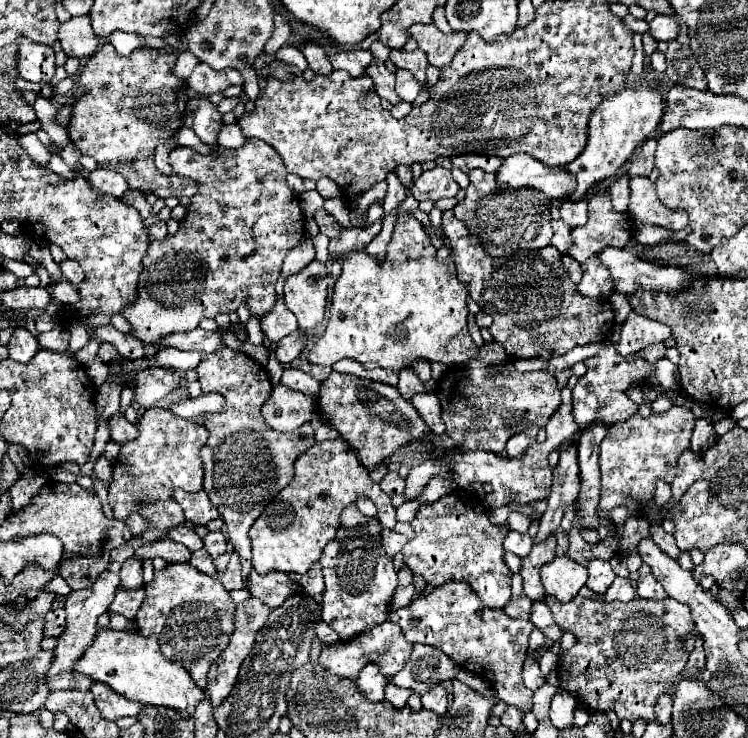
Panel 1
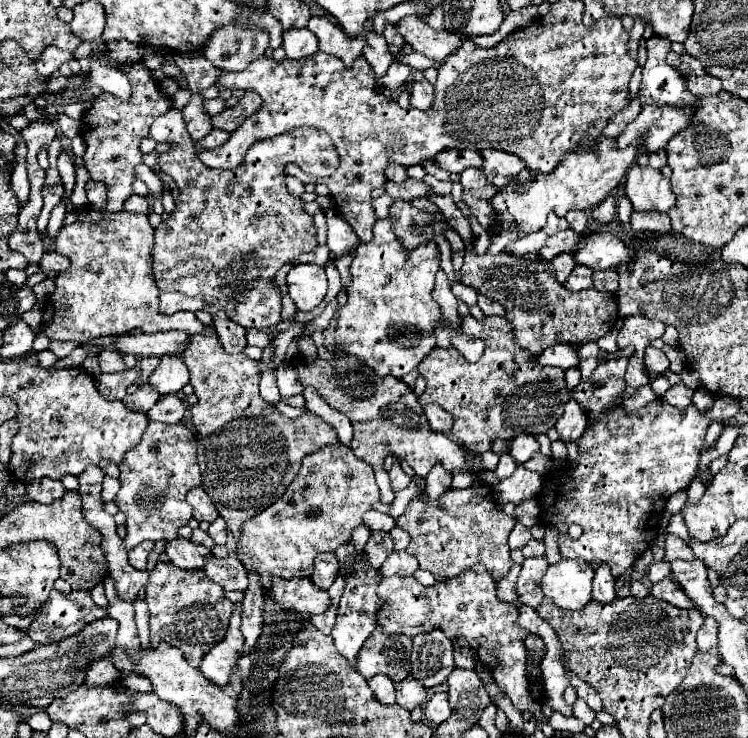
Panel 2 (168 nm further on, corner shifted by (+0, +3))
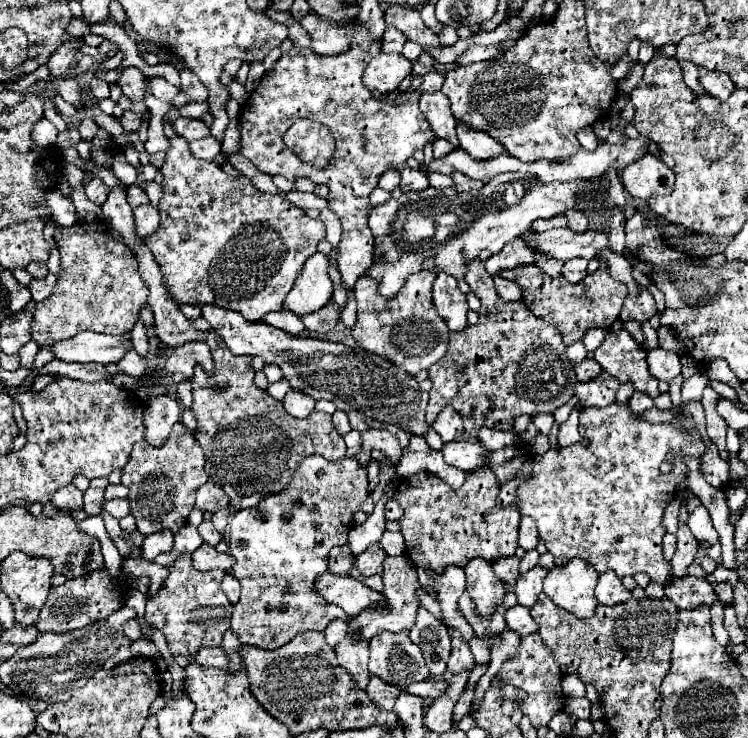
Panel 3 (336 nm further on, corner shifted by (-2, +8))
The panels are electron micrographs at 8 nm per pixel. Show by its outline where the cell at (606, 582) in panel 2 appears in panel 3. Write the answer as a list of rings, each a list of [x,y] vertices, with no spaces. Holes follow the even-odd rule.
[[[606,571],[598,579],[596,599],[602,605],[618,605],[632,599],[632,593],[622,585],[622,581],[616,575],[612,575],[612,571]]]

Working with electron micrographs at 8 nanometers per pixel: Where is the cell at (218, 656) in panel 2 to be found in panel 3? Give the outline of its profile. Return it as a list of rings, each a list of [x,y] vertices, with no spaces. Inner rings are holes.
[[[202,647],[196,655],[194,661],[202,667],[218,667],[218,669],[226,669],[228,667],[228,657],[222,651],[222,647],[214,647],[214,649],[206,649]]]

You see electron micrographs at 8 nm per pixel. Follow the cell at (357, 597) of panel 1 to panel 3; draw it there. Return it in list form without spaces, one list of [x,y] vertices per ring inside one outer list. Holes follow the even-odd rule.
[[[346,635],[346,639],[336,649],[336,655],[338,655],[338,665],[352,675],[354,683],[360,689],[366,689],[368,679],[370,679],[370,671],[368,671],[368,643],[352,641],[352,637]]]

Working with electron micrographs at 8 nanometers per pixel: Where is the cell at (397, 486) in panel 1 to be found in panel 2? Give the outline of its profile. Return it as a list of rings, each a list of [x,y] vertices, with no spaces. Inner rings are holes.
[[[394,464],[392,466],[392,472],[390,472],[390,482],[392,482],[392,490],[394,492],[400,492],[400,490],[404,490],[408,484],[410,484],[410,476],[408,474],[404,474],[404,470],[398,466],[398,464]]]

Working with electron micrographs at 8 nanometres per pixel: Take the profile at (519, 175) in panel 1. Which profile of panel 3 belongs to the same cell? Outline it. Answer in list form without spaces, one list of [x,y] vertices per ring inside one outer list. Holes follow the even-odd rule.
[[[456,121],[456,133],[458,133],[460,147],[466,153],[470,153],[474,159],[488,159],[504,151],[504,147],[500,147],[500,143],[496,143],[490,135],[484,135],[482,131],[466,127],[460,121]]]

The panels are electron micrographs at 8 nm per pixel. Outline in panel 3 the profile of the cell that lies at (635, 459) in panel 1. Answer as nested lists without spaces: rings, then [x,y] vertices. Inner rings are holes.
[[[612,403],[604,409],[586,407],[580,411],[582,439],[578,443],[564,449],[550,449],[548,453],[534,457],[532,477],[522,479],[518,485],[516,505],[520,515],[528,515],[536,521],[540,539],[554,555],[556,567],[566,565],[574,557],[584,557],[598,573],[612,569],[620,579],[626,575],[646,573],[652,583],[666,583],[670,577],[670,563],[662,555],[662,537],[666,535],[662,515],[666,505],[674,499],[680,481],[686,477],[686,465],[680,459],[680,453],[702,457],[706,451],[692,419],[684,417],[684,423],[690,433],[682,433],[670,423],[646,423],[634,415],[628,405]],[[668,451],[676,453],[676,463],[668,473],[662,473],[660,465],[664,463]]]

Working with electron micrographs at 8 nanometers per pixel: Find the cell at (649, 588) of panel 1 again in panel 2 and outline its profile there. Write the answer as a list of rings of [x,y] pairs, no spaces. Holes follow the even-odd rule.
[[[664,578],[656,584],[652,584],[650,588],[650,594],[654,598],[660,598],[660,600],[666,600],[678,608],[692,608],[694,604],[690,604],[690,600],[684,596],[684,592],[678,588],[678,584],[674,584],[670,578]]]

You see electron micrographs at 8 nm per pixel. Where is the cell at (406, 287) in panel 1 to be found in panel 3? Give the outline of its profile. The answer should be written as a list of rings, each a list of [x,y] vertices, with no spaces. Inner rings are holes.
[[[420,271],[416,275],[412,275],[406,285],[400,289],[400,293],[394,299],[384,299],[378,291],[374,281],[370,281],[366,275],[360,277],[354,285],[354,297],[358,301],[358,323],[352,329],[352,337],[370,353],[380,355],[392,363],[396,363],[398,367],[408,369],[408,373],[416,375],[422,369],[432,367],[436,361],[440,361],[446,353],[448,347],[448,329],[444,319],[438,315],[434,303],[432,303],[432,283],[434,283],[436,275],[432,275],[432,271]]]

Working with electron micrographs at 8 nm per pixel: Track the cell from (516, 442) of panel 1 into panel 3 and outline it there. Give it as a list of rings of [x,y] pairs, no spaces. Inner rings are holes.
[[[452,441],[442,449],[444,461],[462,471],[474,471],[476,467],[486,465],[484,459],[480,457],[482,453],[484,445],[480,441]]]

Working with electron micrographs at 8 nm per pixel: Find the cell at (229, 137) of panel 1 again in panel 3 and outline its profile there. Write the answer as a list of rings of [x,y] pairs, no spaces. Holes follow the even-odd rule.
[[[204,137],[204,139],[198,139],[198,141],[192,141],[190,143],[190,153],[198,159],[206,159],[206,161],[212,161],[218,153],[220,153],[220,141],[216,141],[214,137]]]

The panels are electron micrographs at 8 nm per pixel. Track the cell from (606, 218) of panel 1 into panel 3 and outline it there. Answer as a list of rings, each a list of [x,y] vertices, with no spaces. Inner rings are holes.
[[[520,235],[512,243],[506,243],[500,253],[492,255],[484,263],[484,267],[492,277],[496,277],[506,269],[512,269],[512,267],[518,267],[524,263],[532,263],[532,251],[524,249],[524,235]]]

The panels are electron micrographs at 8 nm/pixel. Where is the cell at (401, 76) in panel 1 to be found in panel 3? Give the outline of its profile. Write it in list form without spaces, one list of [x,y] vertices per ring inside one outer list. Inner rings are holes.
[[[378,53],[364,71],[364,87],[384,95],[398,89],[400,81],[412,73],[412,63],[400,53]]]

